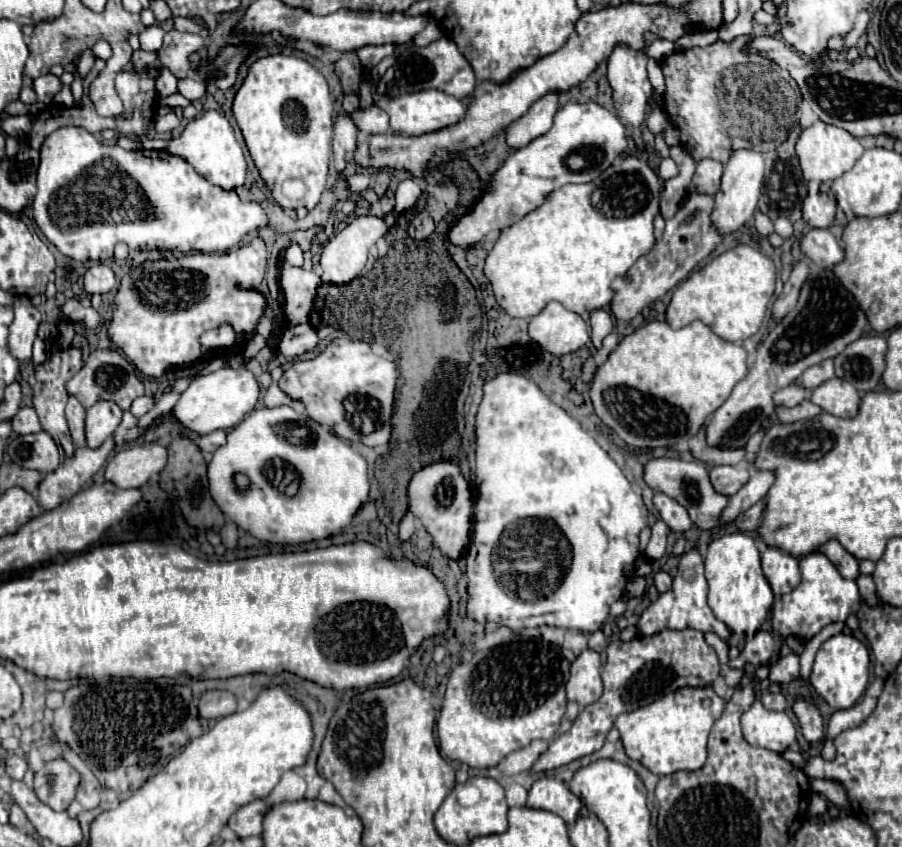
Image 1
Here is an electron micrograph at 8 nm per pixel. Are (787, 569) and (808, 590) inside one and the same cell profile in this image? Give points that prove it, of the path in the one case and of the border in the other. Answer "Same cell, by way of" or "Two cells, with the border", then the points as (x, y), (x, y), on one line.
Two cells, with the border (774, 598), (782, 597), (784, 594), (792, 592), (794, 588), (797, 588), (800, 585), (801, 572), (799, 567), (799, 559)

